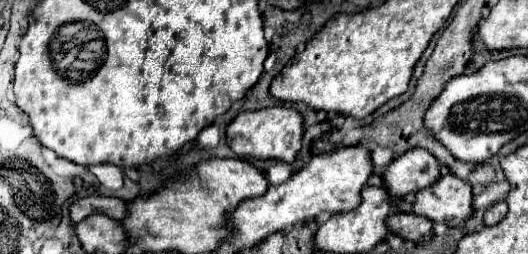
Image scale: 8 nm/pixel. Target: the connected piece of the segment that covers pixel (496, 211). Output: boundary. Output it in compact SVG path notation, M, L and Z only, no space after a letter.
M496 202L494 206L490 206L490 208L486 210L486 214L484 214L484 224L486 224L486 226L498 224L498 222L504 218L506 210L508 210L506 202Z

